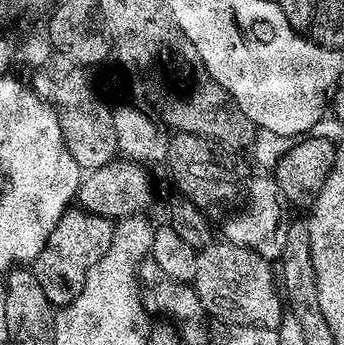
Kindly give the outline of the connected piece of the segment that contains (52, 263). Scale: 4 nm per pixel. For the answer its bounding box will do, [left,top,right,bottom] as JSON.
[31,211,113,306]

